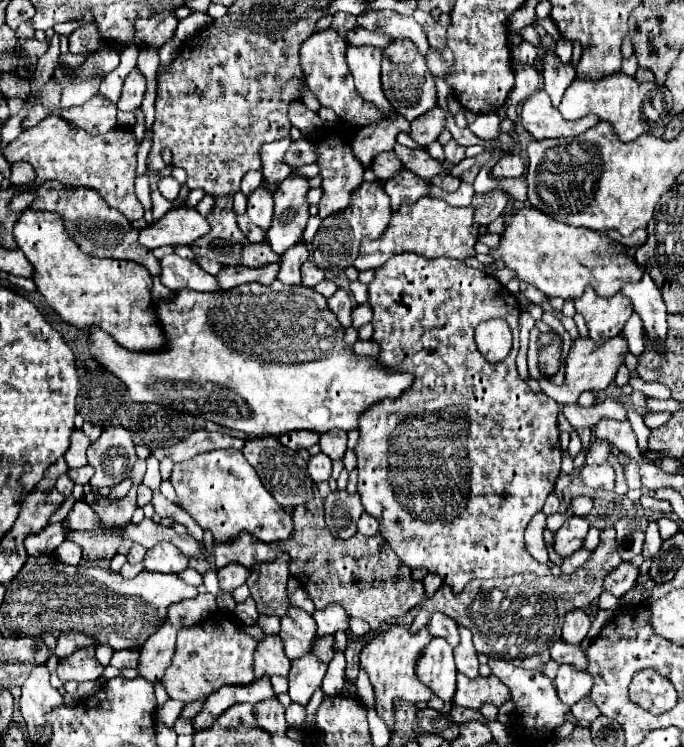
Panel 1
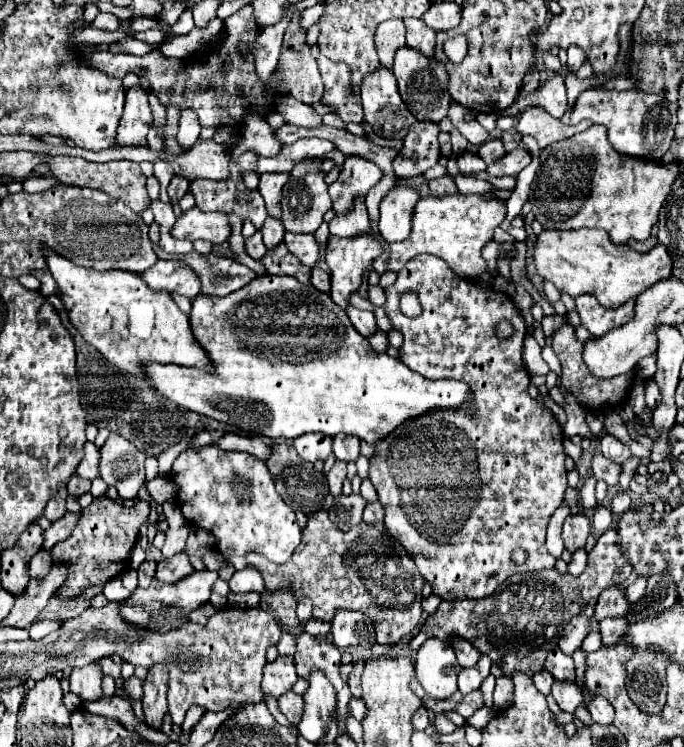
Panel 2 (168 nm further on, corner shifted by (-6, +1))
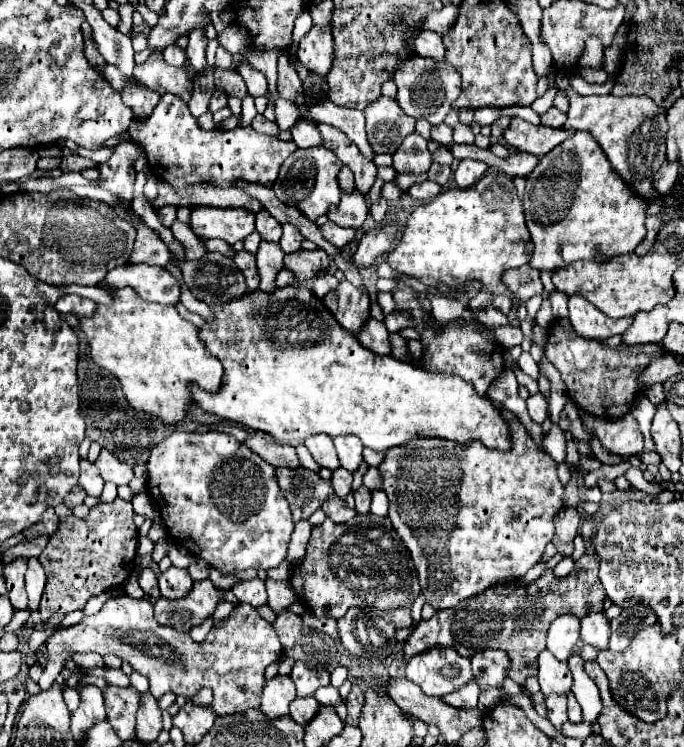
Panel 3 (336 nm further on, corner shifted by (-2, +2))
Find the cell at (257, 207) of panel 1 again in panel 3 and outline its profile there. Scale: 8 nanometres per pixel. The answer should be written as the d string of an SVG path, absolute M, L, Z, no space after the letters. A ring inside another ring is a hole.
M261 241L259 249L257 249L257 267L259 267L259 275L261 275L261 283L259 289L267 289L267 291L275 291L275 275L283 269L283 249L279 243L275 241Z

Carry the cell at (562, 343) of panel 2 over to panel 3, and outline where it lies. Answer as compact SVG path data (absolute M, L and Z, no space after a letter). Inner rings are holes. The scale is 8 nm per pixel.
M557 319L549 329L549 339L545 345L545 357L561 373L561 379L567 385L569 397L589 415L601 417L607 421L621 419L631 411L637 387L639 373L661 353L659 345L639 345L635 349L607 349L599 341L587 341L579 337L567 319Z

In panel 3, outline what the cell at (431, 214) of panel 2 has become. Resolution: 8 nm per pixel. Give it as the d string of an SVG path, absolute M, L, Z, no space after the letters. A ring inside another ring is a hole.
M489 169L475 185L467 189L447 189L429 203L419 205L405 225L401 243L387 255L391 269L413 275L425 285L447 283L459 287L467 279L481 279L483 289L495 295L507 295L513 303L507 319L517 327L517 309L521 299L503 283L503 273L521 267L527 261L525 241L529 231L523 221L523 207L513 179Z

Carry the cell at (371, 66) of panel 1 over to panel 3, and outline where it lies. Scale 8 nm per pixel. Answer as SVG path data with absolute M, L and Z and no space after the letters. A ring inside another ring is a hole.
M385 95L367 105L365 119L367 137L375 153L395 153L407 133L415 131L415 119L407 117L395 99Z

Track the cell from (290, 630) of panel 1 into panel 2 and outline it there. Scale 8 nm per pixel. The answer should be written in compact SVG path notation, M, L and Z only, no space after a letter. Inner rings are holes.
M303 632L297 638L297 652L295 652L295 668L299 678L309 678L311 672L321 670L329 682L335 686L337 696L339 696L339 722L345 722L349 710L347 704L351 700L351 692L347 682L343 682L341 674L339 674L339 666L341 666L341 650L333 644L327 642L317 642L311 634Z

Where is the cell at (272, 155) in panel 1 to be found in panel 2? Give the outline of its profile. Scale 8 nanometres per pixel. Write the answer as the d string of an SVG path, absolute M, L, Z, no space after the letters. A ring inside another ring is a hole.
M263 174L259 178L259 192L265 200L267 214L281 220L281 188L287 182L287 174Z

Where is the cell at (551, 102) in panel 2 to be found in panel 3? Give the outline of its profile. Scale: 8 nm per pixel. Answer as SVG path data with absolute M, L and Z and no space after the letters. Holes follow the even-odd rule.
M553 105L551 109L547 109L547 111L543 113L543 117L541 117L541 125L545 123L545 125L551 125L551 127L563 127L565 119L567 119L565 113L559 111L559 109Z

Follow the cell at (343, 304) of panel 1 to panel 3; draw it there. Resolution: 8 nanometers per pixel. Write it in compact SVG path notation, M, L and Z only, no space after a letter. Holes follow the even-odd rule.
M367 319L365 325L357 331L357 339L363 347L371 349L373 353L379 355L389 355L391 343L389 343L389 333L385 329L385 325L377 319Z

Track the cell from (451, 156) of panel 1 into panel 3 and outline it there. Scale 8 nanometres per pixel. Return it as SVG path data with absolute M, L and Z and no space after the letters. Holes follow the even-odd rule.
M463 159L459 163L459 167L455 169L453 177L455 177L455 183L465 189L467 185L473 185L475 181L479 181L479 177L483 177L483 173L487 171L487 165L481 163L481 161L473 161L473 159Z

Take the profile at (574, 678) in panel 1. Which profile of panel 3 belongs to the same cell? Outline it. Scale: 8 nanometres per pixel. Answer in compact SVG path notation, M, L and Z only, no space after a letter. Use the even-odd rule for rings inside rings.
M551 693L551 697L545 699L545 705L549 709L549 715L547 715L549 721L555 727L561 727L567 721L567 695Z

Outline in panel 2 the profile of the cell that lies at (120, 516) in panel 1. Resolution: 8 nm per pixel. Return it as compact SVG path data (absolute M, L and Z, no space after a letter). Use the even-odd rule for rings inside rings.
M101 496L93 500L89 508L81 512L81 518L67 540L57 542L51 548L53 564L67 564L67 580L57 588L55 596L63 602L83 596L89 588L103 586L111 578L119 576L125 566L129 566L131 550L139 538L139 528L150 513L148 502L137 501L134 507L119 506L109 510L108 498Z

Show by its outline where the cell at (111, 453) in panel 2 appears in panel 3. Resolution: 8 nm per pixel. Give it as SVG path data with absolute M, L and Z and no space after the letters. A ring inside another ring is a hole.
M107 447L101 449L101 455L97 457L95 465L97 465L101 477L105 481L113 481L115 485L129 485L133 479L133 463L117 459L113 455L113 451Z

